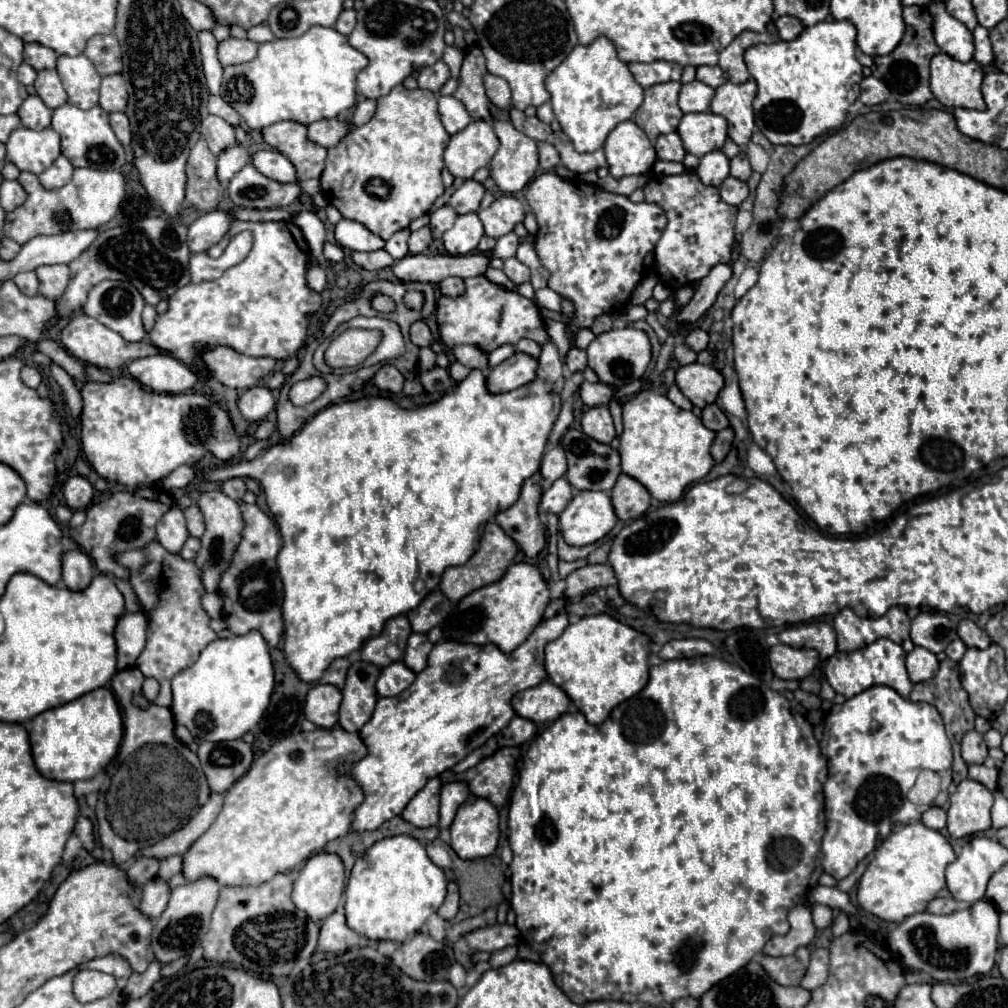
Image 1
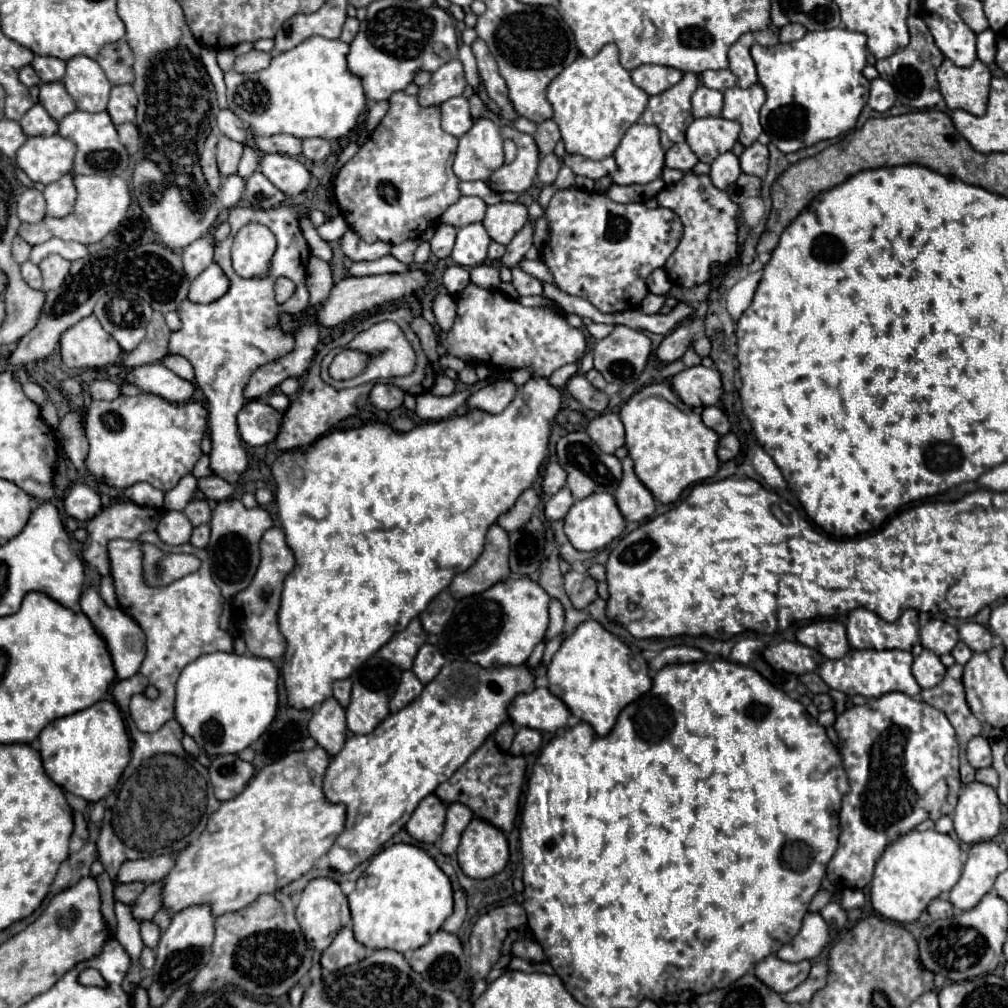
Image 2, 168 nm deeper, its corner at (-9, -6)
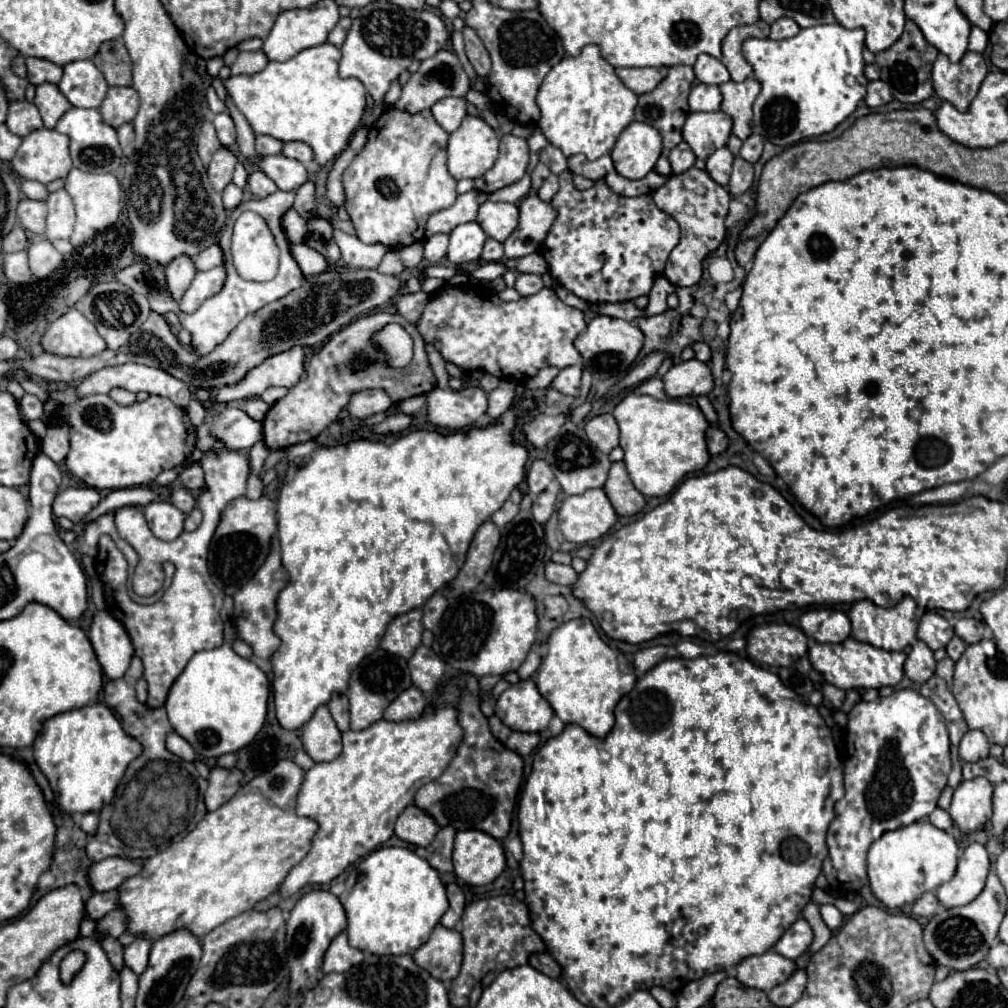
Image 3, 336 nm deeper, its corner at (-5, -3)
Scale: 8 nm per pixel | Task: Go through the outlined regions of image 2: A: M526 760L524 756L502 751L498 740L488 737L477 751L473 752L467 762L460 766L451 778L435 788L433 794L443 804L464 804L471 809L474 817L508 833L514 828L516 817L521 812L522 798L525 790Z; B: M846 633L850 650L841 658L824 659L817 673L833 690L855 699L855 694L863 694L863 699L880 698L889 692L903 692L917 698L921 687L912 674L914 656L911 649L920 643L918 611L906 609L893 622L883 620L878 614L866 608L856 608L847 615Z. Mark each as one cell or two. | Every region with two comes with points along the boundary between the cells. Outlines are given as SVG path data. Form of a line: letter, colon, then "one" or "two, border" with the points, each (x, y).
A: one
B: two, border (851, 648), (902, 649), (910, 651)

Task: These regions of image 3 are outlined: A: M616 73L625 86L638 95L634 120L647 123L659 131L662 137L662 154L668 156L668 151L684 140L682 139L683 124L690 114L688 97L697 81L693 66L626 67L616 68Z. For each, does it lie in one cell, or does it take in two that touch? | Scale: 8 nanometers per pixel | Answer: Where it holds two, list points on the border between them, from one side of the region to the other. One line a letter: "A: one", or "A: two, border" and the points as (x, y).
A: two, border (668, 67), (668, 73), (653, 90), (638, 96)

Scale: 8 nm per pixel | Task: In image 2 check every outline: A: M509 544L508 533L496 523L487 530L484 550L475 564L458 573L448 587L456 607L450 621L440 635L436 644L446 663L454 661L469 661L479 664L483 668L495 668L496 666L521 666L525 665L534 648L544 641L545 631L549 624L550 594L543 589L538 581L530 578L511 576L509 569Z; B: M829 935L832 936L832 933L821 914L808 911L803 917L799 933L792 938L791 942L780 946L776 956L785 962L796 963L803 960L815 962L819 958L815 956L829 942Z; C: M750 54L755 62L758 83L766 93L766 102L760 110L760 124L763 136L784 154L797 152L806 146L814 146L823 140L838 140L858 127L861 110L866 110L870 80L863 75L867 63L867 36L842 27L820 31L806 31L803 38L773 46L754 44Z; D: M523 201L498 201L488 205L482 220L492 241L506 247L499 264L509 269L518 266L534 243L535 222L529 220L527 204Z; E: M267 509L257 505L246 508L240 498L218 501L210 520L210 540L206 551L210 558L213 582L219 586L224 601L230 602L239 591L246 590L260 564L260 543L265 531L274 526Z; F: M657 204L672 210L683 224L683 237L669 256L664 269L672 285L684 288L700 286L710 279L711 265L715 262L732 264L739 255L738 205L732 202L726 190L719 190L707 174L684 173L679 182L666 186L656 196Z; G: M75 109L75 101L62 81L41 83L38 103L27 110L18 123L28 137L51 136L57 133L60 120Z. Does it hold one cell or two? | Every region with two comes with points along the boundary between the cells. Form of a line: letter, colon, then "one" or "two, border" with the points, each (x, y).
A: two, border (510, 576), (497, 581), (479, 593), (466, 595), (456, 601)
B: one
C: one
D: two, border (528, 219), (517, 233), (507, 246)
E: one
F: one
G: two, border (38, 102), (48, 113), (58, 122)

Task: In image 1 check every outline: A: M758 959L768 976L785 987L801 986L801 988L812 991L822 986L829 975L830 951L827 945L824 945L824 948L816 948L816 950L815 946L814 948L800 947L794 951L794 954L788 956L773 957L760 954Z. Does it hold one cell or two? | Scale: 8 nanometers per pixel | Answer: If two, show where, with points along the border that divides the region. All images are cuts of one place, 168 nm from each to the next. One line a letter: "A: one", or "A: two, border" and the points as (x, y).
A: two, border (812, 948), (809, 963), (800, 985)

